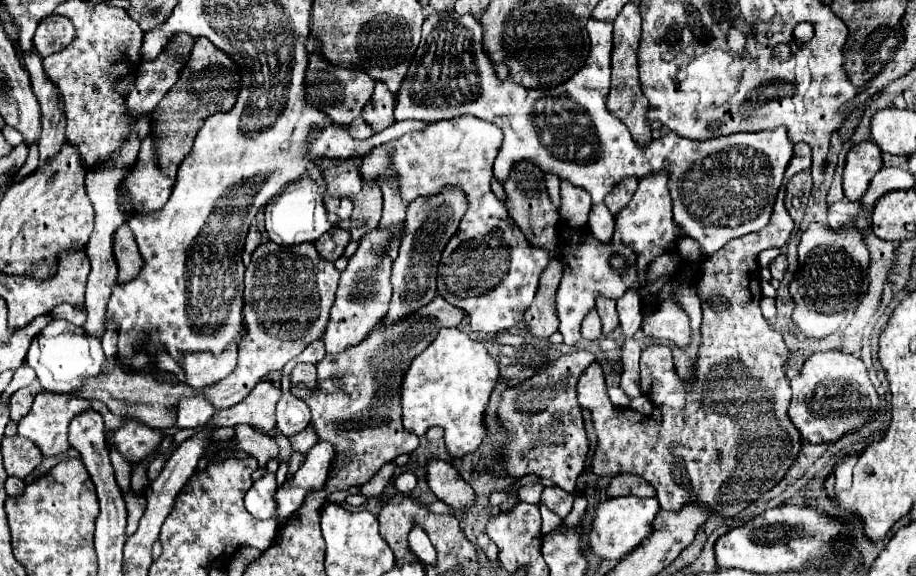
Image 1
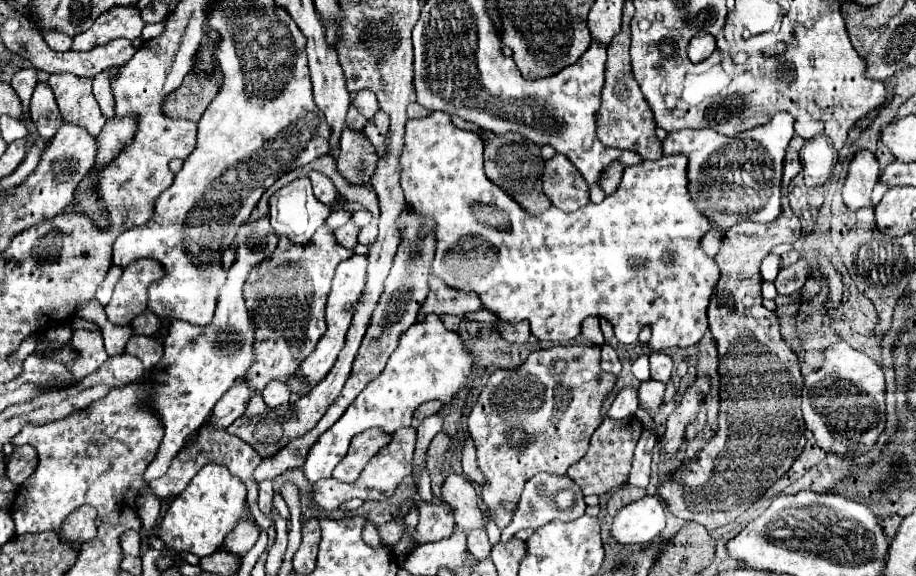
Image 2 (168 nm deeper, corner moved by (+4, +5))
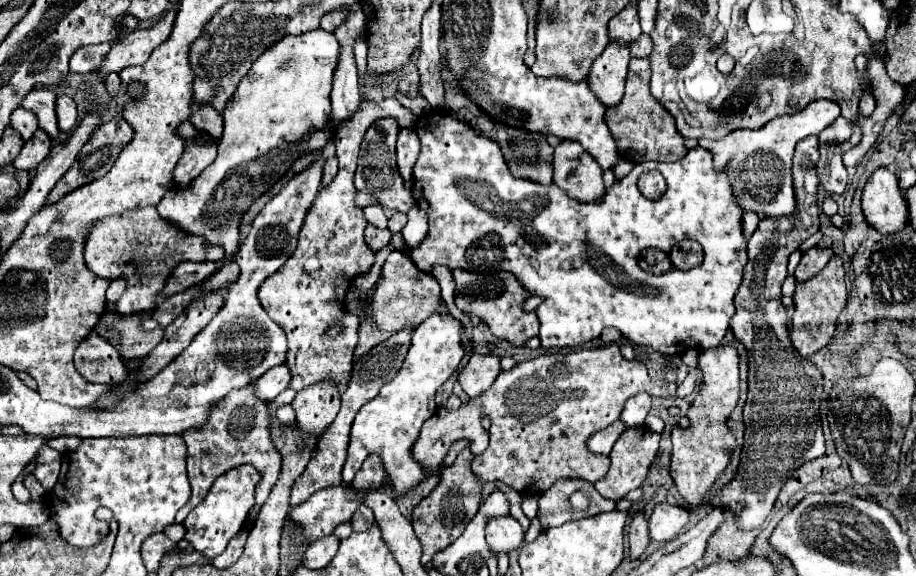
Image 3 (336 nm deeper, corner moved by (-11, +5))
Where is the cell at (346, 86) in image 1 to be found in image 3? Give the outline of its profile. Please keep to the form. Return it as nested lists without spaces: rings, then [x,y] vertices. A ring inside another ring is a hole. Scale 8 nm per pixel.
[[[380,118],[376,120],[360,146],[360,158],[358,158],[358,170],[354,174],[354,186],[360,192],[372,194],[380,206],[394,208],[398,212],[408,212],[416,206],[414,198],[404,190],[404,180],[400,178],[398,166],[396,166],[396,136],[398,136],[398,122],[394,118]]]

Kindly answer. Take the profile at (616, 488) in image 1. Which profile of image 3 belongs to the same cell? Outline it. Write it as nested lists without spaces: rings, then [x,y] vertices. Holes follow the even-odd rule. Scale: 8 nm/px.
[[[638,510],[630,522],[630,556],[632,558],[640,558],[650,540],[646,524],[648,524],[648,520],[644,516],[644,510]]]

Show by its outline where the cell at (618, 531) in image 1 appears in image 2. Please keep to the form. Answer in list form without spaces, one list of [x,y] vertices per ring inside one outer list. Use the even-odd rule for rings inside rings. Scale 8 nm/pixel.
[[[643,496],[625,506],[613,520],[611,536],[619,544],[647,544],[665,528],[665,506],[657,496]]]

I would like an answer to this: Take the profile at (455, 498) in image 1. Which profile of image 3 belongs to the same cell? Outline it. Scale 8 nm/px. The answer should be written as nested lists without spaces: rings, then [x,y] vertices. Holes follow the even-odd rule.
[[[504,516],[504,518],[488,518],[486,526],[486,542],[490,548],[498,552],[510,552],[516,546],[520,546],[524,540],[522,526],[514,516]]]

